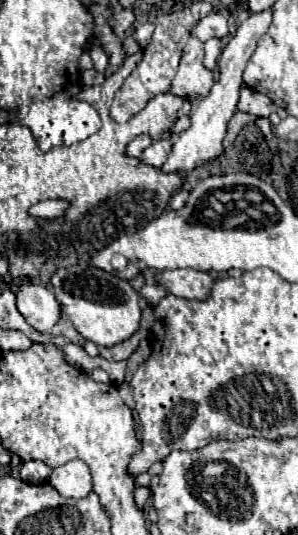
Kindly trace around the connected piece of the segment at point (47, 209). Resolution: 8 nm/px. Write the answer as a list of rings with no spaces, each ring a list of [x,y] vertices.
[[[55,198],[55,200],[43,200],[43,202],[37,202],[35,206],[29,208],[29,214],[33,218],[43,218],[43,220],[57,220],[57,218],[63,218],[65,212],[69,208],[69,202],[63,200],[63,198]]]

